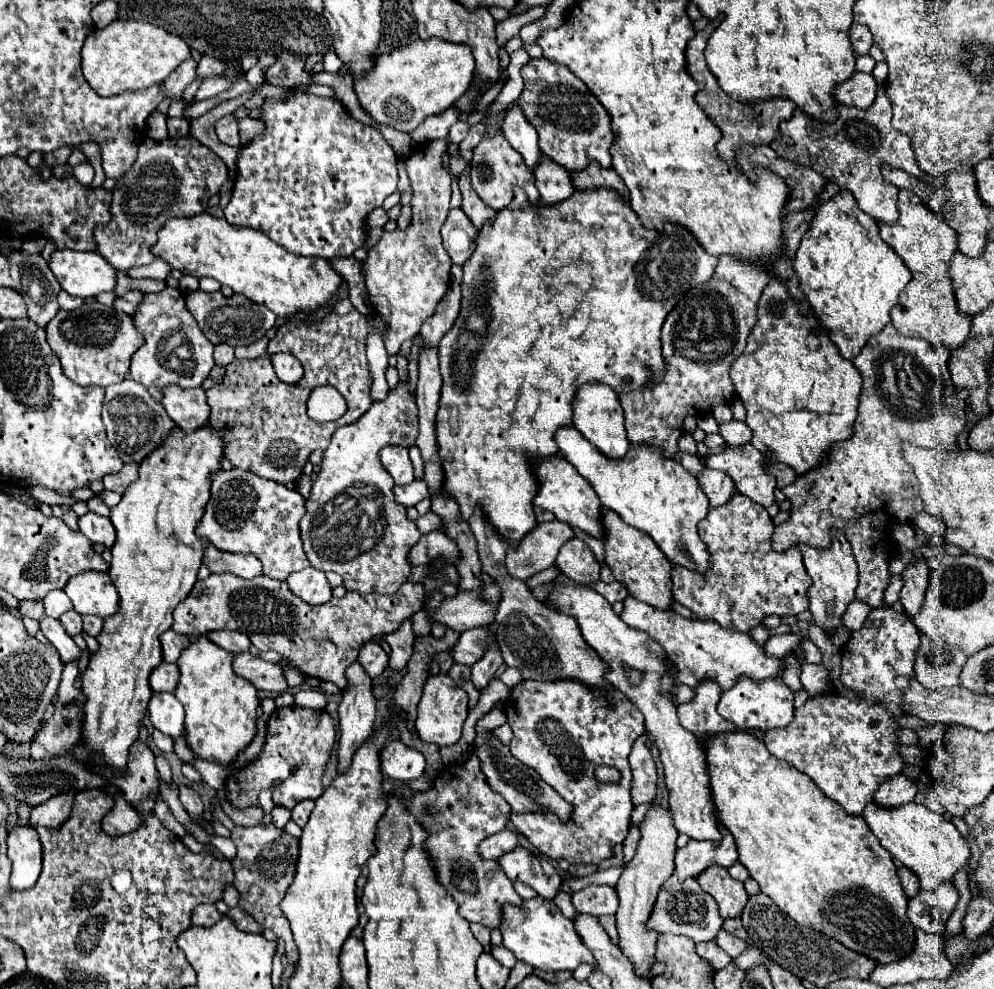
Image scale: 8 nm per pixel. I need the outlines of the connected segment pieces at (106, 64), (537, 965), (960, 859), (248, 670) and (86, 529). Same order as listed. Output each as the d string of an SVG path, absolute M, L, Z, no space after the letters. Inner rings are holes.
M115 20L105 28L95 28L87 36L81 50L81 72L97 94L111 96L159 84L187 58L191 58L189 46L163 28L149 22Z
M539 896L527 900L523 906L505 906L503 908L503 924L501 924L503 944L525 964L535 970L559 972L559 970L575 970L579 964L589 964L593 972L597 972L597 960L591 950L583 944L581 936L575 930L573 920L565 918L561 910L543 902Z
M871 802L863 812L863 818L871 832L877 834L881 846L919 878L921 890L935 890L943 882L953 882L955 874L969 866L971 850L967 840L949 820L923 804L911 802L907 806L899 806L899 810L879 810L879 806Z
M251 652L235 656L233 668L241 678L247 678L259 690L283 692L287 688L287 682L285 682L285 676L283 676L283 670L279 668L279 664L265 662L263 658L253 656Z
M87 512L79 516L79 530L93 542L93 544L105 544L107 548L115 542L115 528L109 518L103 518L95 512Z

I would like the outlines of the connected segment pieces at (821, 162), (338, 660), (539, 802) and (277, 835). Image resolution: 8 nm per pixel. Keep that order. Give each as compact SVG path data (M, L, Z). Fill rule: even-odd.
M879 90L877 100L867 110L851 108L845 104L839 104L837 110L839 110L839 118L833 124L823 124L815 120L811 122L811 118L807 116L797 120L793 116L791 120L781 124L781 130L783 130L781 136L789 136L793 144L789 146L783 142L775 142L775 146L771 148L781 158L787 158L789 162L799 166L809 166L811 170L825 176L829 182L849 190L857 198L859 208L865 210L873 220L883 224L893 224L895 212L897 212L897 190L895 186L887 186L887 182L883 182L883 176L881 176L883 164L889 164L893 168L919 176L921 180L933 186L943 186L941 180L933 178L931 174L923 172L917 166L911 150L911 140L891 126L893 112L891 112L891 100L885 90ZM785 124L791 128L785 128Z
M211 574L205 580L197 580L191 594L183 602L179 602L179 606L173 612L175 620L173 620L171 628L185 636L203 636L207 632L225 630L225 628L243 632L251 638L251 642L259 650L275 650L275 652L283 654L285 664L281 664L281 668L285 668L285 670L295 668L305 676L313 676L323 682L333 682L335 686L339 686L339 690L345 690L347 688L345 670L349 664L353 664L357 660L361 644L365 644L367 640L371 640L375 636L391 634L393 630L399 628L399 622L403 622L403 618L407 618L407 614L415 614L417 610L421 610L419 584L411 584L411 582L405 582L393 596L359 594L353 590L353 592L347 592L343 598L331 598L325 604L311 606L311 604L303 602L301 598L297 598L295 594L291 594L287 582L271 580L267 576L243 580L243 578L235 578L231 574Z
M493 708L491 712L487 712L485 716L481 716L477 720L477 736L475 736L475 754L481 762L481 768L483 768L483 774L487 778L487 784L491 790L495 790L497 794L501 794L507 804L511 806L513 812L555 812L559 818L567 820L569 814L571 814L571 808L567 806L567 802L559 800L559 794L555 794L555 790L551 790L541 778L539 774L535 774L535 770L519 764L511 752L509 752L509 746L503 744L495 734L493 730L499 728L501 724L507 722L507 716L501 708Z
M235 826L231 832L231 840L237 846L237 856L231 862L235 870L235 882L233 886L239 890L241 900L239 906L249 912L259 924L273 930L279 938L287 942L287 960L291 966L297 964L297 946L293 942L293 934L289 928L287 918L279 910L279 902L291 884L295 862L299 854L299 840L289 836L285 830L279 830L275 826Z

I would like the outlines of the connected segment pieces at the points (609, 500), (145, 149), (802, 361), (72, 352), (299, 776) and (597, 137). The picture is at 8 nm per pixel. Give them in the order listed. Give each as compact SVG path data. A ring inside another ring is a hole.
M573 426L559 430L559 448L567 462L593 486L605 508L617 512L621 520L645 534L649 534L659 550L671 564L679 564L687 570L709 572L709 552L705 542L697 534L697 524L709 512L709 502L699 490L697 478L691 476L677 460L659 458L659 450L647 450L647 446L631 446L623 462L611 462L579 434Z
M191 136L177 140L167 138L161 142L145 138L139 144L137 160L115 184L109 210L111 220L95 226L97 252L121 272L143 262L153 262L151 246L157 242L157 232L165 222L169 218L187 218L207 210L209 198L225 184L225 174L227 168L223 160Z
M769 282L759 300L757 324L747 338L743 354L731 366L739 400L747 410L747 426L753 430L751 444L775 462L783 462L795 470L797 476L817 468L831 448L853 436L853 422L857 418L857 404L861 392L861 376L851 360L841 358L831 338L819 338L819 322L813 314L801 316L799 302L795 302L781 282Z
M99 302L83 304L71 312L59 310L47 324L47 342L61 360L63 372L79 386L101 386L123 382L129 372L133 352L143 344L143 336L135 330L127 314L119 314L113 306Z
M299 706L277 708L267 720L267 736L259 756L245 768L227 776L225 780L227 800L239 810L243 810L245 806L259 806L257 800L259 792L263 788L271 788L275 806L291 810L301 800L319 798L319 794L323 794L321 776L333 746L335 746L335 724L325 710L311 710ZM275 780L279 780L281 784L273 786Z
M533 58L521 68L525 88L515 102L525 118L535 126L539 134L541 152L567 172L581 172L591 162L603 168L611 168L609 148L615 134L611 132L611 116L603 104L587 90L587 86L557 62L547 58Z

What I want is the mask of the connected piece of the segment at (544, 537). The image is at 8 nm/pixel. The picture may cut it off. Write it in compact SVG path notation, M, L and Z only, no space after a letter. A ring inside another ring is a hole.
M553 520L537 524L517 546L507 548L509 574L521 580L555 564L559 548L575 536L573 528L565 522Z

